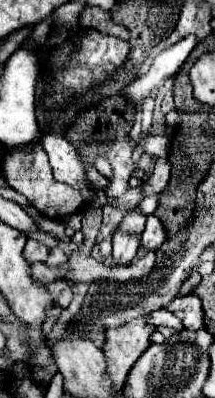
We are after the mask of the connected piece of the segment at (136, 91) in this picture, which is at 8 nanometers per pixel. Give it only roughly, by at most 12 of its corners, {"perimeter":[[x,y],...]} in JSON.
{"perimeter":[[190,34],[154,58],[140,80],[124,88],[132,102],[152,96],[180,70],[196,46]]}

